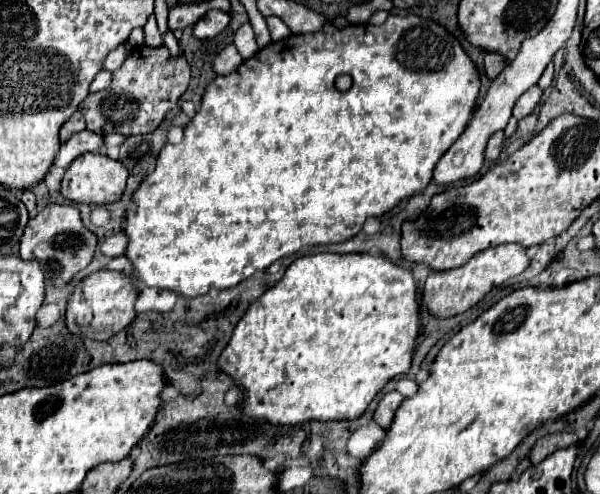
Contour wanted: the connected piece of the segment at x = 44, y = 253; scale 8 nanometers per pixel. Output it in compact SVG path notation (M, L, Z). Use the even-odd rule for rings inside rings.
M49 204L27 222L27 228L21 236L19 256L23 260L37 258L41 262L45 276L55 286L61 288L73 278L73 274L77 274L79 270L89 266L89 262L93 260L93 254L95 254L95 246L97 246L97 236L83 226L79 210L75 206Z

